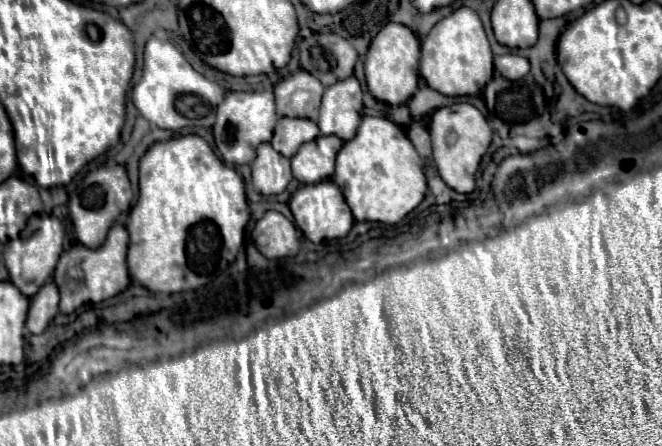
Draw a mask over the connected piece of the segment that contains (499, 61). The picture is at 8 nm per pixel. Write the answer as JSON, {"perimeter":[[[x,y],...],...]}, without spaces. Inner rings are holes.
{"perimeter":[[[504,54],[494,58],[494,68],[508,80],[520,80],[522,76],[528,74],[530,62],[520,54]]]}

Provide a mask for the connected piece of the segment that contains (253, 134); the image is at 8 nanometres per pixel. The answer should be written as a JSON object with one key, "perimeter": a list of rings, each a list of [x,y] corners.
{"perimeter":[[[228,92],[214,124],[214,140],[220,156],[232,164],[252,164],[256,148],[272,138],[276,120],[272,92]]]}

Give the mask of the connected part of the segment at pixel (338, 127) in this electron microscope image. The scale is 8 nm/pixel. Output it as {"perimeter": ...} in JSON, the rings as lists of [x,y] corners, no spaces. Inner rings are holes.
{"perimeter":[[[356,76],[340,80],[326,88],[320,106],[318,128],[322,134],[334,134],[342,140],[352,140],[360,126],[362,88]]]}

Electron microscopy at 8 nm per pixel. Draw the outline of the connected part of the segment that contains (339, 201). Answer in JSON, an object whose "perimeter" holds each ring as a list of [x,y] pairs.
{"perimeter":[[[322,180],[316,184],[304,184],[300,186],[288,200],[288,208],[294,214],[294,220],[298,224],[298,228],[304,232],[304,236],[314,242],[320,244],[322,240],[332,240],[332,238],[342,238],[350,232],[354,218],[352,212],[340,192],[340,188],[336,188],[336,184],[332,180]]]}

